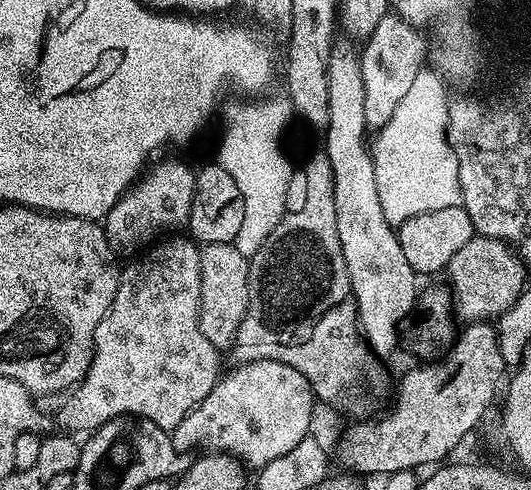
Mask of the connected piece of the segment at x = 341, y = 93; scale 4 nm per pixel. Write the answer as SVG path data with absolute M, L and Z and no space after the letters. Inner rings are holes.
M333 46L326 85L330 88L330 109L322 149L328 155L334 177L338 241L342 241L342 257L346 257L346 269L350 273L359 330L369 348L383 357L396 347L396 326L417 306L418 276L402 253L399 234L388 228L390 220L382 213L372 152L369 144L364 144L366 89L362 86L360 57L355 50Z

